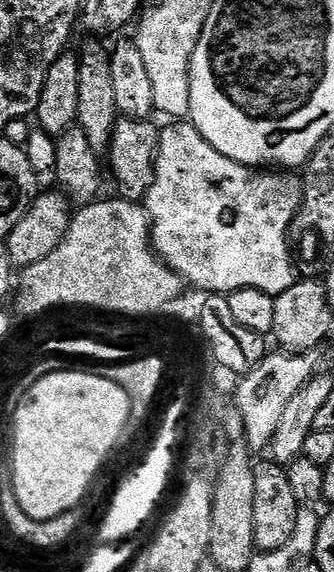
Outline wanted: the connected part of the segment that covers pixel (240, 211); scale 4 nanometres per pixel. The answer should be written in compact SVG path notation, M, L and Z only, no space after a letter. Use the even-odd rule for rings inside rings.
M168 123L160 129L160 142L156 152L156 170L154 183L142 204L148 210L148 218L152 220L152 248L179 277L189 286L201 289L204 295L227 295L242 287L254 287L258 291L266 291L276 297L286 291L298 279L298 269L294 264L294 254L290 248L290 230L300 204L304 201L304 187L299 176L291 177L288 171L261 171L251 165L243 165L226 155L222 155L207 141L191 123Z

